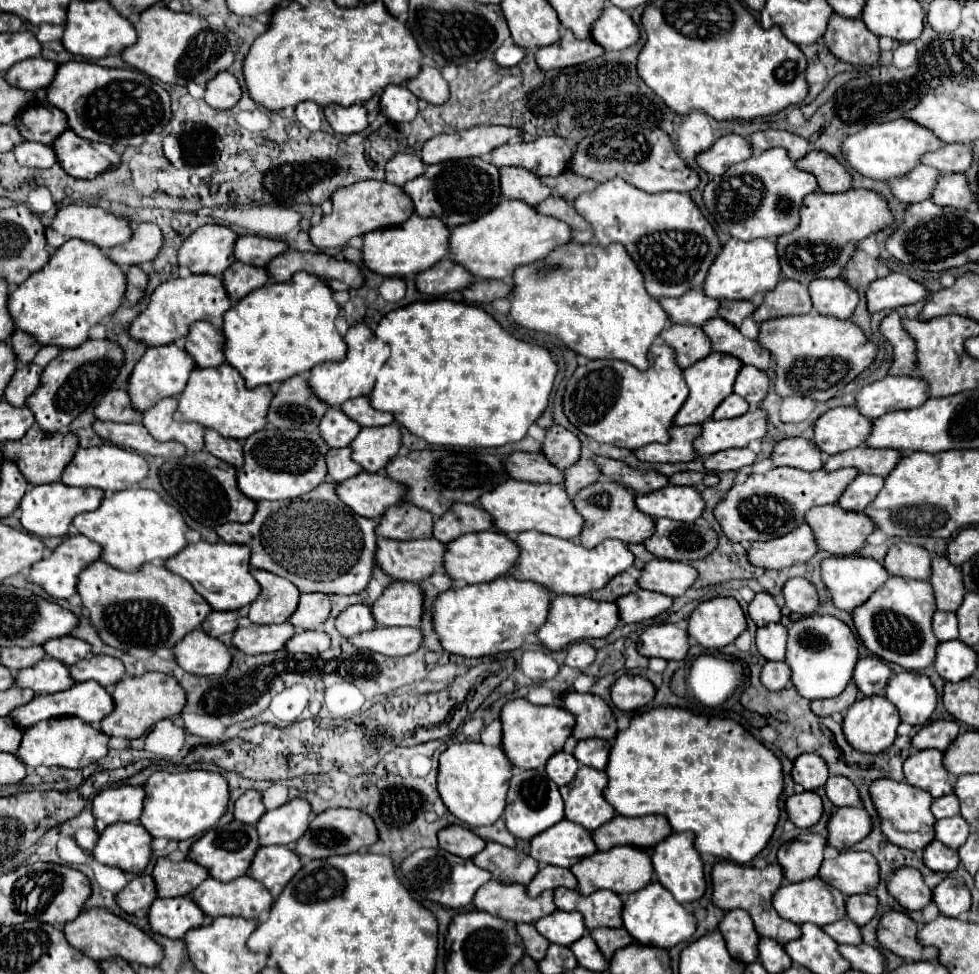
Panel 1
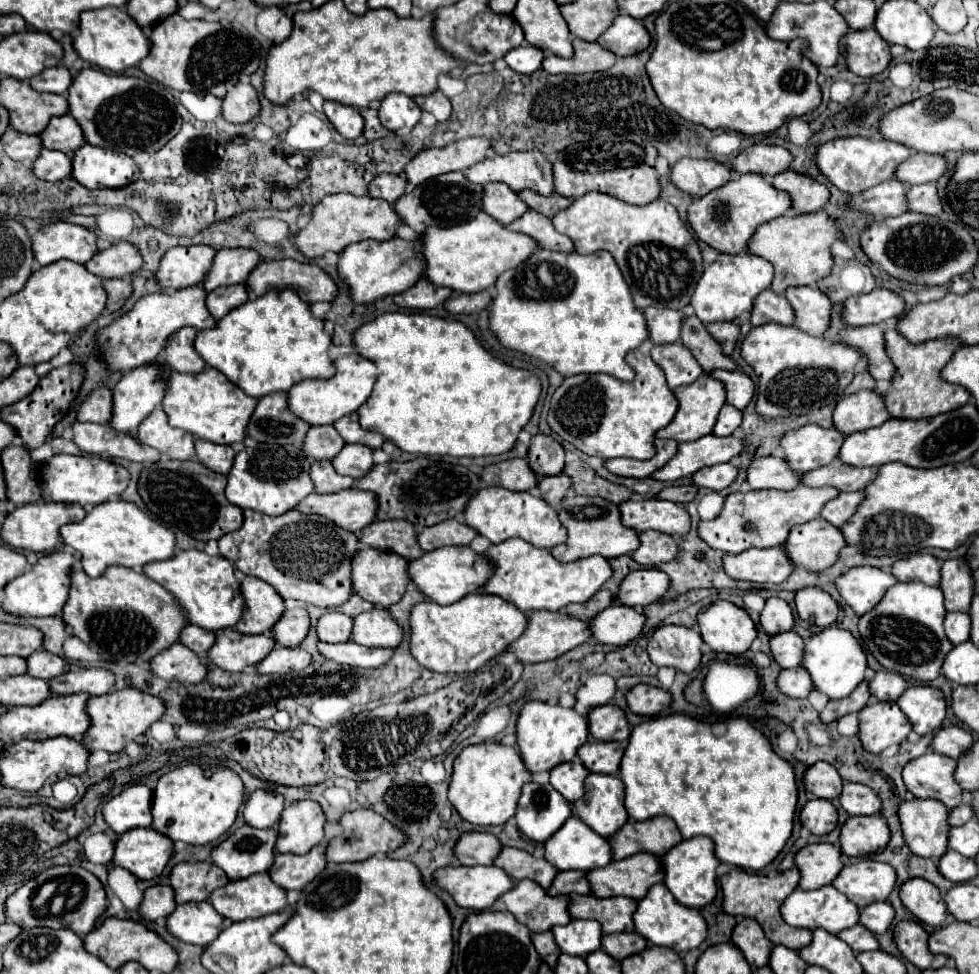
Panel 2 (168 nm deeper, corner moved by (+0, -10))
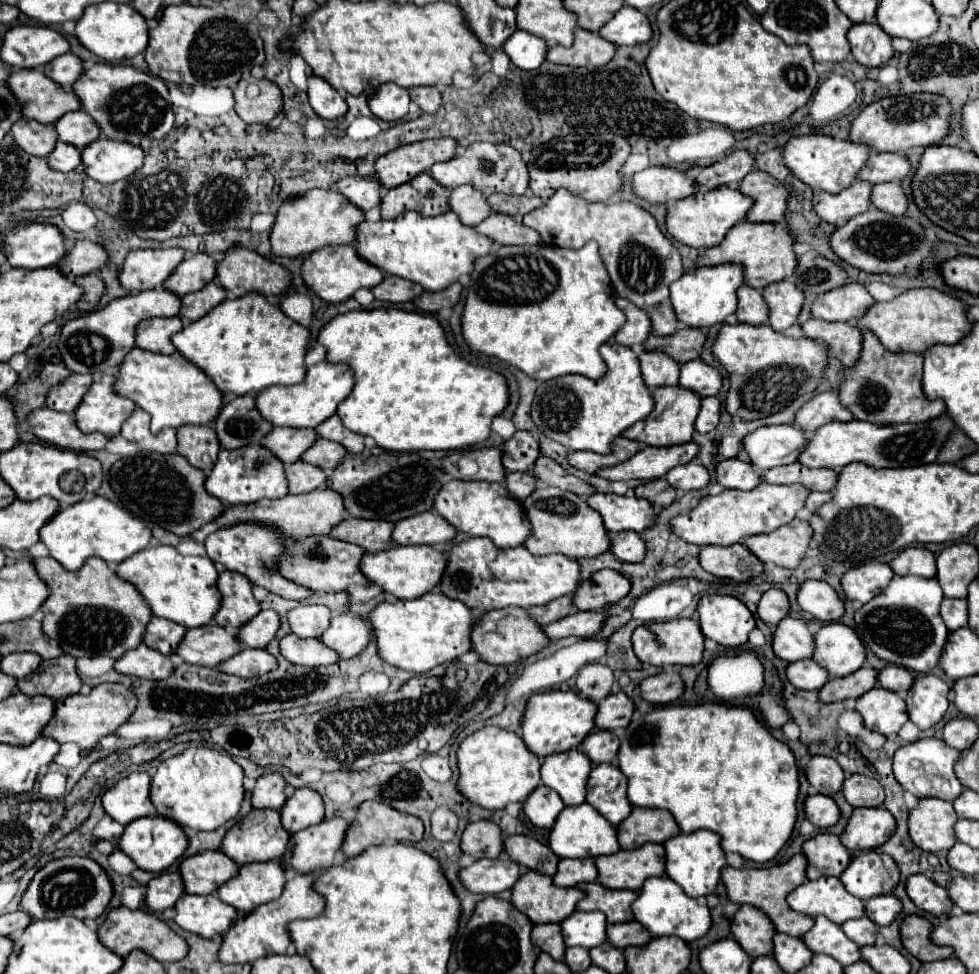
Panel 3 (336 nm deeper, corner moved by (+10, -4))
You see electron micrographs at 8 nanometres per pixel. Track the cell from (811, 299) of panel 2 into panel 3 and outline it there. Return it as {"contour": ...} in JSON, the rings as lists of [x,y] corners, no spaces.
{"contour":[[[782,280],[766,286],[762,294],[770,308],[770,326],[774,330],[786,332],[796,324],[804,304],[804,290],[800,290],[792,280]]]}

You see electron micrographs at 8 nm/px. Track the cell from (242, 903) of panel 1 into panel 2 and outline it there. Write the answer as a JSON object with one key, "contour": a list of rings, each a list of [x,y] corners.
{"contour":[[[268,872],[248,876],[246,880],[232,880],[210,896],[212,906],[234,922],[246,918],[260,918],[280,912],[288,906],[286,890],[272,882]]]}

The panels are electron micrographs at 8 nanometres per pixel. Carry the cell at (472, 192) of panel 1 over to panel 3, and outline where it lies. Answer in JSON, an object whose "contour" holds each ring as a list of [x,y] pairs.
{"contour":[[[428,172],[418,174],[410,182],[390,188],[382,198],[382,218],[394,220],[414,210],[426,216],[438,216],[450,210],[450,188],[436,182]]]}

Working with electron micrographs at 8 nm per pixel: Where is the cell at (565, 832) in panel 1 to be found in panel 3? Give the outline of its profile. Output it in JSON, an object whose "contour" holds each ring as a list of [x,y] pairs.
{"contour":[[[586,802],[578,804],[578,806],[566,806],[558,814],[558,818],[552,826],[550,838],[548,838],[548,846],[558,858],[596,858],[596,856],[614,854],[620,850],[616,834],[614,834],[614,826],[610,822],[606,822]]]}

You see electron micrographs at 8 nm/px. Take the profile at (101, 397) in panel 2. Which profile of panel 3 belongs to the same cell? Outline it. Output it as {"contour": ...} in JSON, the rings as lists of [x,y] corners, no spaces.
{"contour":[[[72,374],[68,376],[62,384],[54,386],[50,392],[48,392],[48,408],[54,408],[58,412],[74,412],[84,394],[88,392],[92,384],[92,376],[90,374]]]}

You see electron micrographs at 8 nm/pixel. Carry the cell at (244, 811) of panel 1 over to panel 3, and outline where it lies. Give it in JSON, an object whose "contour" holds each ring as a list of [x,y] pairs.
{"contour":[[[264,774],[256,780],[252,790],[252,808],[254,810],[280,810],[286,802],[284,796],[284,780],[278,774]]]}

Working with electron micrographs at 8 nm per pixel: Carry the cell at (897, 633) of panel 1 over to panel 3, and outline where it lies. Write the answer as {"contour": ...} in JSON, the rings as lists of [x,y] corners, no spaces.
{"contour":[[[894,576],[880,594],[856,610],[856,632],[878,658],[912,672],[928,674],[938,664],[940,650],[948,636],[948,630],[938,614],[942,598],[942,588],[936,578],[926,580],[918,576]]]}

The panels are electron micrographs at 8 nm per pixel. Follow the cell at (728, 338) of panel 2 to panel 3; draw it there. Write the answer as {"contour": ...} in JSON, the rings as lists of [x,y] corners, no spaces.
{"contour":[[[684,326],[674,336],[666,336],[666,338],[650,336],[650,342],[646,342],[644,348],[646,350],[662,350],[668,356],[672,356],[674,360],[678,360],[680,364],[684,364],[684,362],[700,358],[704,342],[706,342],[706,334],[702,330]]]}

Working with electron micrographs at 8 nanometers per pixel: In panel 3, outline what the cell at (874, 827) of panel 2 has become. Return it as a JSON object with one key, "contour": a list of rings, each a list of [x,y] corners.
{"contour":[[[884,808],[854,810],[840,840],[848,850],[876,850],[894,834],[894,816]]]}

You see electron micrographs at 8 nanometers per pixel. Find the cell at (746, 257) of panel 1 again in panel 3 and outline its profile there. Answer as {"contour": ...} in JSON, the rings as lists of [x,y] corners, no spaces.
{"contour":[[[716,264],[700,266],[692,272],[686,272],[674,286],[670,286],[670,302],[680,322],[694,328],[708,328],[722,324],[726,316],[736,312],[736,290],[744,284],[744,266],[742,264]]]}

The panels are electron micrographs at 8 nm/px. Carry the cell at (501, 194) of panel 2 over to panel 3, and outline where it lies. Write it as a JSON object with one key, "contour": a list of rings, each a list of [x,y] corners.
{"contour":[[[470,184],[452,190],[450,208],[460,216],[462,222],[466,222],[466,226],[478,226],[492,214],[488,196]]]}

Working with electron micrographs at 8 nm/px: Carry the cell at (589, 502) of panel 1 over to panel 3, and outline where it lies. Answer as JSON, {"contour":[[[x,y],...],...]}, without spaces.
{"contour":[[[538,486],[530,498],[522,502],[522,508],[526,510],[526,516],[530,518],[534,536],[530,536],[524,546],[536,554],[566,554],[570,558],[586,558],[586,556],[598,556],[606,550],[610,550],[610,534],[598,516],[594,508],[588,506],[588,502],[572,492],[558,490],[554,486]]]}

